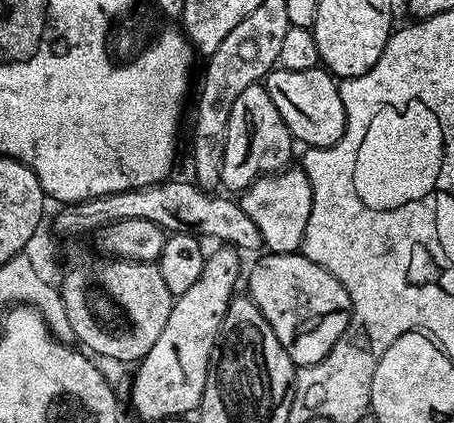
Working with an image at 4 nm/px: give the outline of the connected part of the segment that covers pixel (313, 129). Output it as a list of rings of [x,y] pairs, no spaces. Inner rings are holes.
[[[276,67],[267,74],[265,84],[269,99],[273,99],[273,107],[277,107],[296,142],[304,141],[304,146],[320,149],[333,147],[341,139],[347,126],[347,112],[345,103],[341,103],[339,81],[326,69],[316,67],[309,71],[289,71]]]

